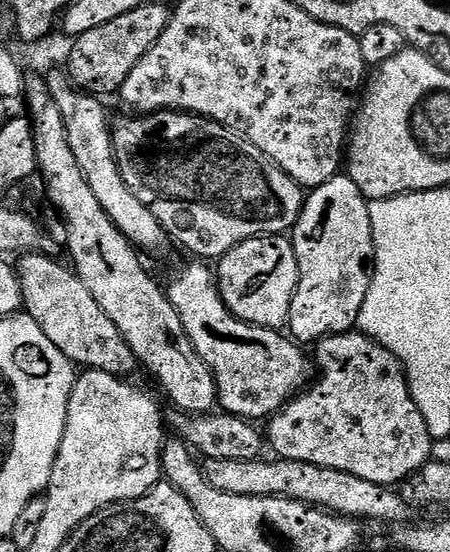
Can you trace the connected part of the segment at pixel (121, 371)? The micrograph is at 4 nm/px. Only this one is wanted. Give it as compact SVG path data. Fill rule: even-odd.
M23 253L20 260L22 263L17 263L16 269L22 285L25 313L33 318L35 324L40 328L40 332L44 332L44 336L48 336L48 340L52 340L52 344L56 344L56 348L60 348L60 352L64 352L66 359L75 367L103 370L117 378L126 378L133 370L139 369L136 356L128 348L124 336L120 336L120 328L116 328L116 324L112 324L112 320L108 320L108 316L104 316L104 308L100 308L100 304L96 304L96 300L92 300L92 292L88 292L88 288L84 288L84 284L69 265L61 266L60 263L53 262L56 261L53 257L41 253Z

